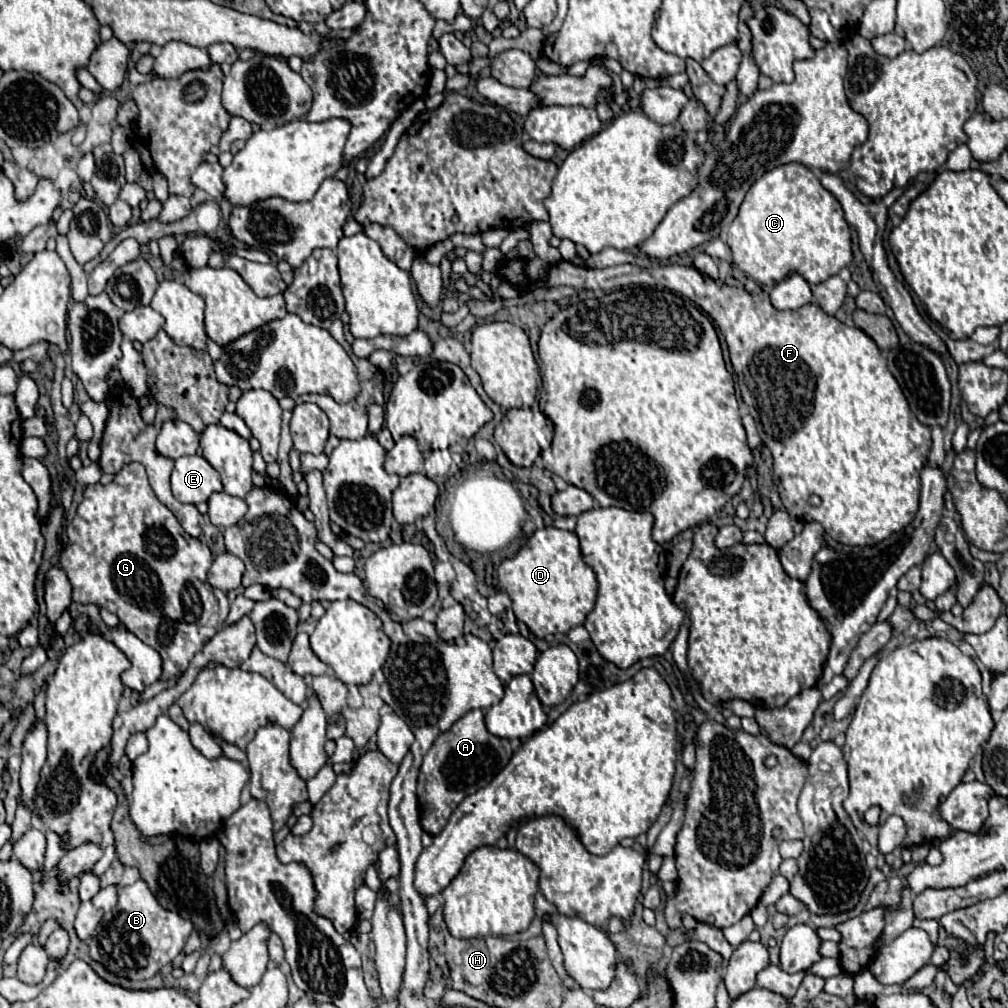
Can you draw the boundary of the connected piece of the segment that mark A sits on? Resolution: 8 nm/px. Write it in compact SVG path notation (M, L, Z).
M481 709L469 711L449 731L439 735L431 745L431 753L423 757L419 771L417 797L423 831L427 831L429 835L437 835L445 827L455 807L471 793L489 785L491 779L509 763L511 755L513 749L509 745L509 739L495 737L487 731L485 715Z

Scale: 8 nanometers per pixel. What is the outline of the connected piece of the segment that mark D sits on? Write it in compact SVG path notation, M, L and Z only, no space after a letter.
M557 527L537 529L513 559L505 559L499 565L497 579L511 597L517 619L541 639L583 625L597 597L597 579L581 557L579 537Z

